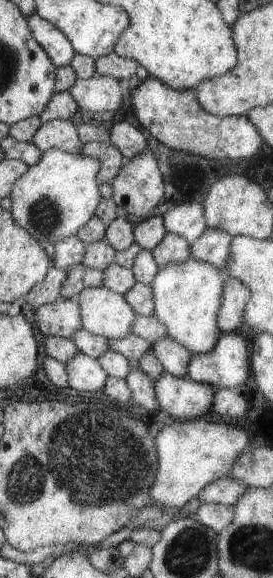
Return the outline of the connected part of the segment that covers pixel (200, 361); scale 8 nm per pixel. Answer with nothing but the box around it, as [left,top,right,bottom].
[186,332,249,387]

